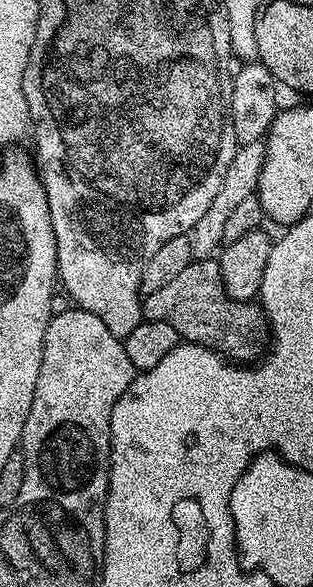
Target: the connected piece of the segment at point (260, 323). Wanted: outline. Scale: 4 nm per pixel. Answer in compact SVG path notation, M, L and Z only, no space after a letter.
M195 259L160 291L145 294L142 311L147 321L168 323L183 342L202 345L231 363L254 363L267 352L272 334L261 304L237 301L226 294L217 260Z

